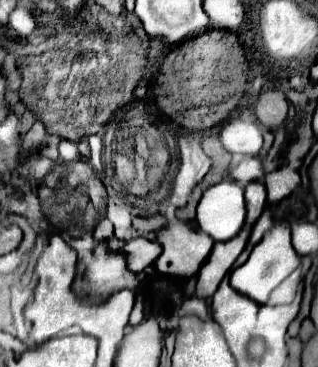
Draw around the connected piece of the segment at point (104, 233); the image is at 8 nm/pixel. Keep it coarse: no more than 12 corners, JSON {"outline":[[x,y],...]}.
{"outline":[[100,221],[94,229],[96,241],[108,241],[114,235],[110,221]]}

